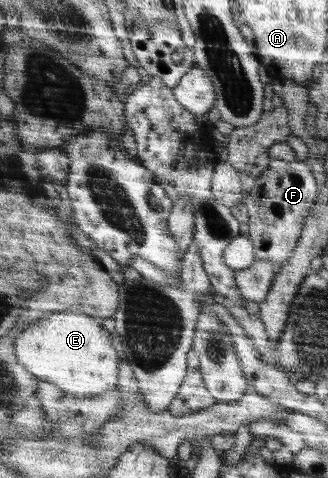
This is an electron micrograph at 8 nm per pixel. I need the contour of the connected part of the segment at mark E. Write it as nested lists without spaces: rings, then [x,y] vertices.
[[[76,310],[46,316],[40,322],[32,324],[32,328],[28,328],[28,332],[24,332],[24,336],[16,342],[18,342],[18,352],[20,352],[18,356],[20,356],[19,359],[23,366],[26,366],[36,376],[60,386],[62,390],[66,390],[76,398],[100,396],[100,394],[112,392],[120,384],[120,362],[122,359],[112,342],[112,333],[103,328],[100,320],[86,312]]]

